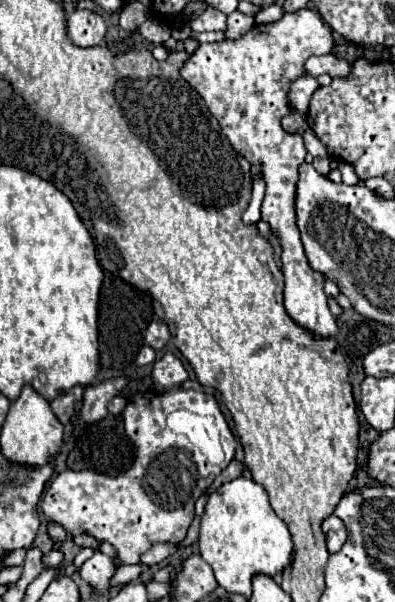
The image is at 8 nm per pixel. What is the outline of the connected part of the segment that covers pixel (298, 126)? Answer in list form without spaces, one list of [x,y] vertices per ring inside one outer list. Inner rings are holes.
[[[291,108],[293,112],[289,112],[287,116],[283,116],[281,118],[281,126],[283,126],[283,130],[285,132],[299,132],[299,134],[303,134],[309,126],[307,126],[307,120],[305,120],[305,114],[301,114],[299,110],[295,110],[295,108]]]

